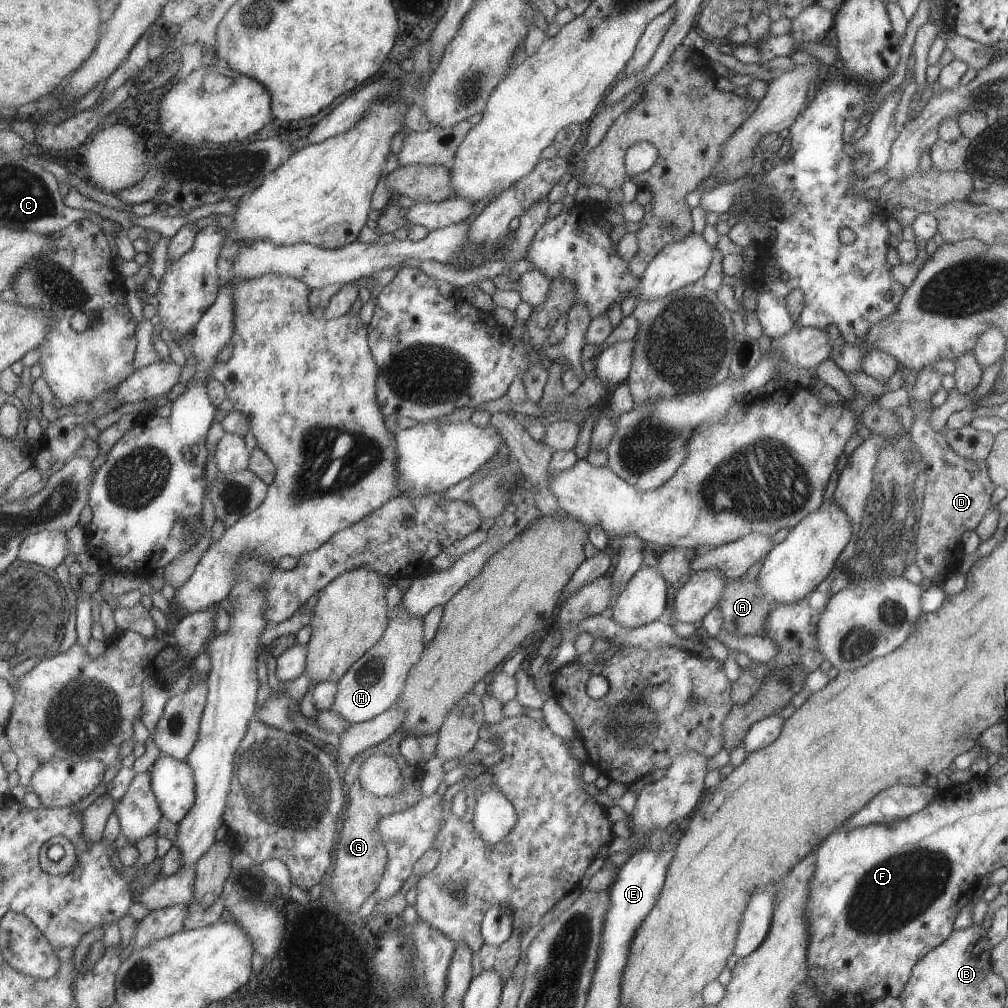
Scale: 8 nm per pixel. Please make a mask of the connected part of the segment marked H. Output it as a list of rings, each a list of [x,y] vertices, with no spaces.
[[[397,605],[389,609],[387,619],[383,635],[369,651],[349,666],[336,683],[334,700],[329,710],[349,725],[372,720],[393,707],[403,691],[408,671],[421,657],[424,648],[422,618],[409,615],[401,605]]]

